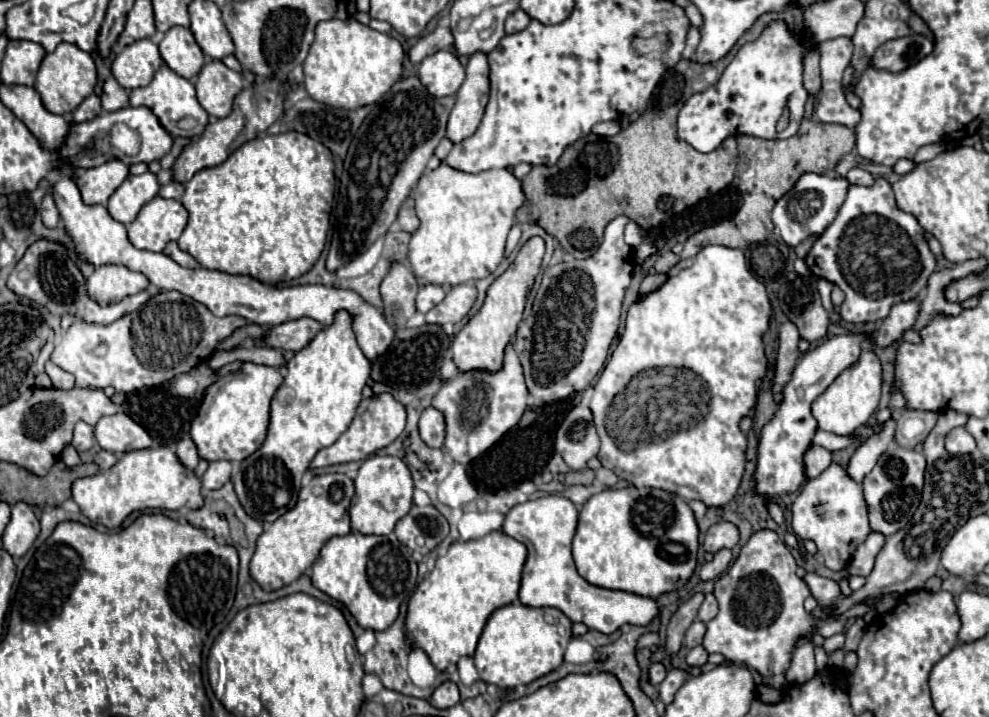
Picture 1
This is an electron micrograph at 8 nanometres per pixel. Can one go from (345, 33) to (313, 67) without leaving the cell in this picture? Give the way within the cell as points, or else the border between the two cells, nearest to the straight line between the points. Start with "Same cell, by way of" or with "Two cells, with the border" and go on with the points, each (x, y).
Same cell, by way of (343, 71), (322, 76)

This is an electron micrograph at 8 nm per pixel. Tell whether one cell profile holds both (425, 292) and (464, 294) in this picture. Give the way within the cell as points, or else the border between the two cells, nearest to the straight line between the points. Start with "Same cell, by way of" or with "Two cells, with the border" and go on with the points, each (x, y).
Two cells, with the border (425, 314), (428, 311), (431, 311), (431, 308), (436, 307), (436, 305), (439, 305), (444, 300), (444, 297), (446, 297), (447, 289)

